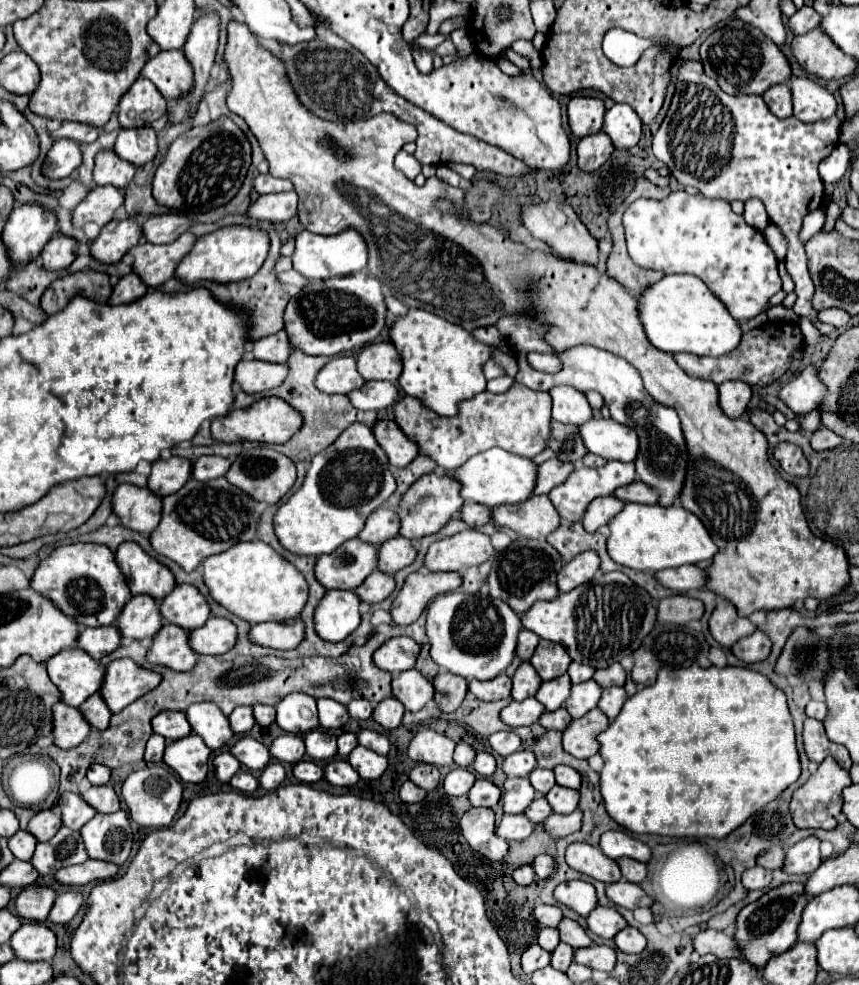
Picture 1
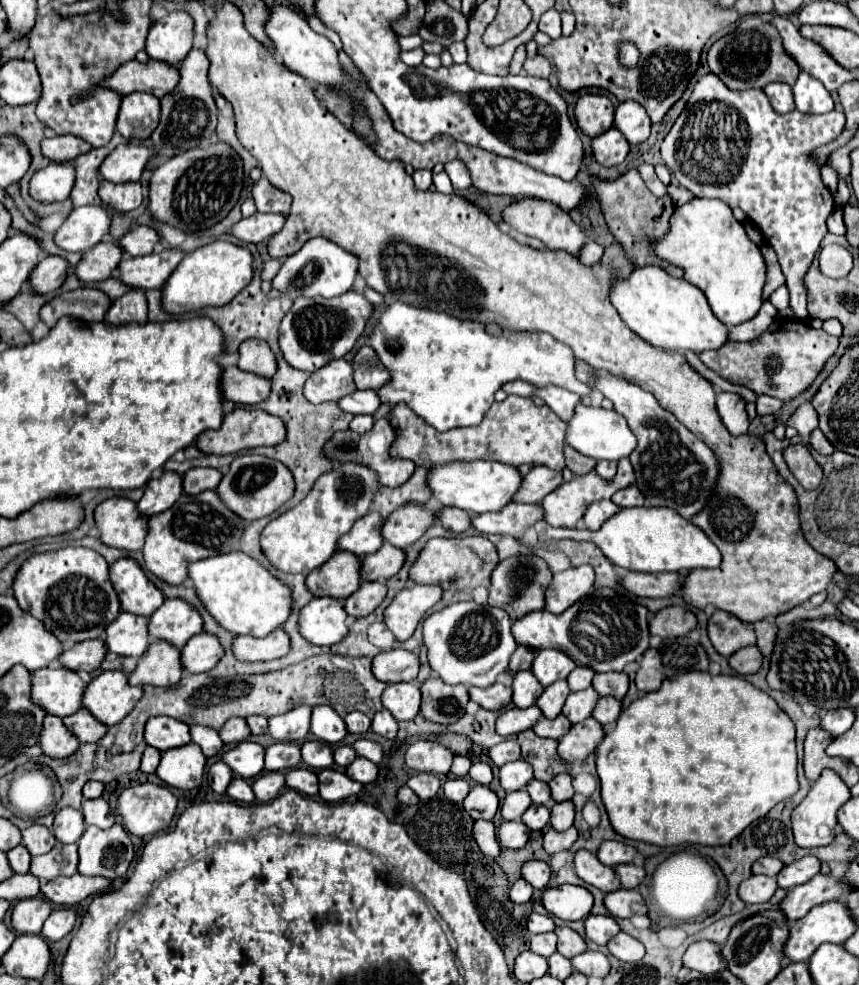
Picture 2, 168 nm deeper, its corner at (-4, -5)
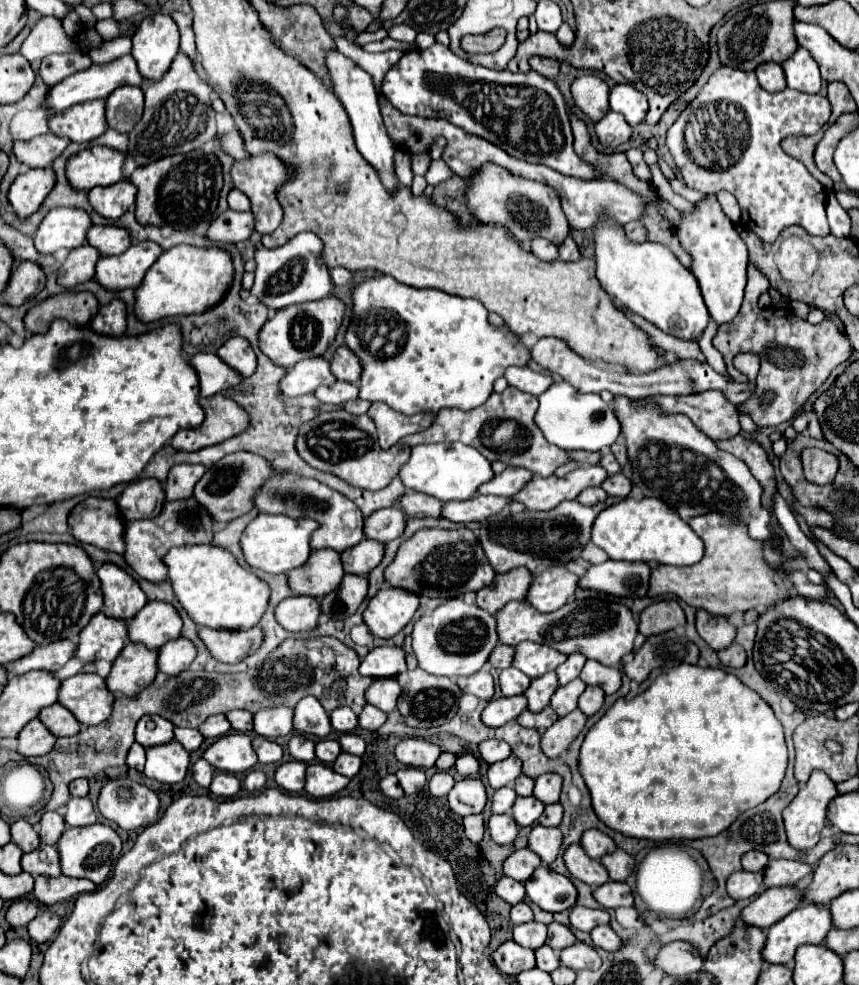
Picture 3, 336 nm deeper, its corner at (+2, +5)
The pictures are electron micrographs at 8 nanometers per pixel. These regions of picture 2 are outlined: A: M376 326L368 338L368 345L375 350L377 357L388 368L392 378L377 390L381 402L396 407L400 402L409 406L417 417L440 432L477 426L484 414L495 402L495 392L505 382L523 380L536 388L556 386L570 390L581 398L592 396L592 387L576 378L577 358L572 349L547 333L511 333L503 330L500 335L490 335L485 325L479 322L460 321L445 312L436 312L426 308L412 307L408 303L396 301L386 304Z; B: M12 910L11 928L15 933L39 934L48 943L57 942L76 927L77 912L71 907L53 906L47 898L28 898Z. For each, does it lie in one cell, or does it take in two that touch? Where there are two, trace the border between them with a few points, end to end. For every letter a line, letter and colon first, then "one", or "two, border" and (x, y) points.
A: one
B: two, border (54, 906), (43, 921), (40, 930), (41, 934)

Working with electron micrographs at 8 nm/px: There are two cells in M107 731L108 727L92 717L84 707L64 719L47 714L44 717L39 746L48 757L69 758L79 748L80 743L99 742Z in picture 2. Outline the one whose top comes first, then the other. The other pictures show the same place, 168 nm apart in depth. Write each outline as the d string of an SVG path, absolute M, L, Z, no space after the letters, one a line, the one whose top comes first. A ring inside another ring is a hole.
M84 707L71 714L71 716L64 717L63 721L64 725L72 731L72 734L78 738L80 743L99 742L108 731L108 727L97 721L96 717L92 717L92 714Z
M47 714L44 717L39 746L41 746L44 755L54 759L64 759L76 752L80 746L80 741L64 725L63 718Z

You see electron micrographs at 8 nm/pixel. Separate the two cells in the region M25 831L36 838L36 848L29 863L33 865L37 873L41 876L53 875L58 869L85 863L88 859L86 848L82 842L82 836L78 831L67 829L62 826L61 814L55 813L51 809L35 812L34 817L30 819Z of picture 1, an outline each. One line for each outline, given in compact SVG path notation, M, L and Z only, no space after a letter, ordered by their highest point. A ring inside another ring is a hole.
M51 809L35 812L30 819L25 831L36 838L36 842L45 843L50 841L54 835L62 828L61 814L55 813Z
M63 826L50 841L37 842L29 863L39 875L54 876L58 869L85 863L87 859L80 833Z

